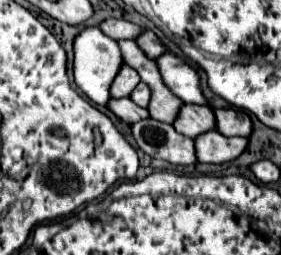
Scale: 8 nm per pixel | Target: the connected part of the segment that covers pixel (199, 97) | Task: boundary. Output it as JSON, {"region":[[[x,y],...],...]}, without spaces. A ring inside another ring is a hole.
{"region":[[[164,53],[160,55],[160,59],[156,59],[158,63],[158,71],[164,79],[164,85],[176,95],[180,97],[184,103],[204,103],[206,99],[200,91],[200,79],[198,73],[184,63],[180,57],[172,55],[172,53]]]}

